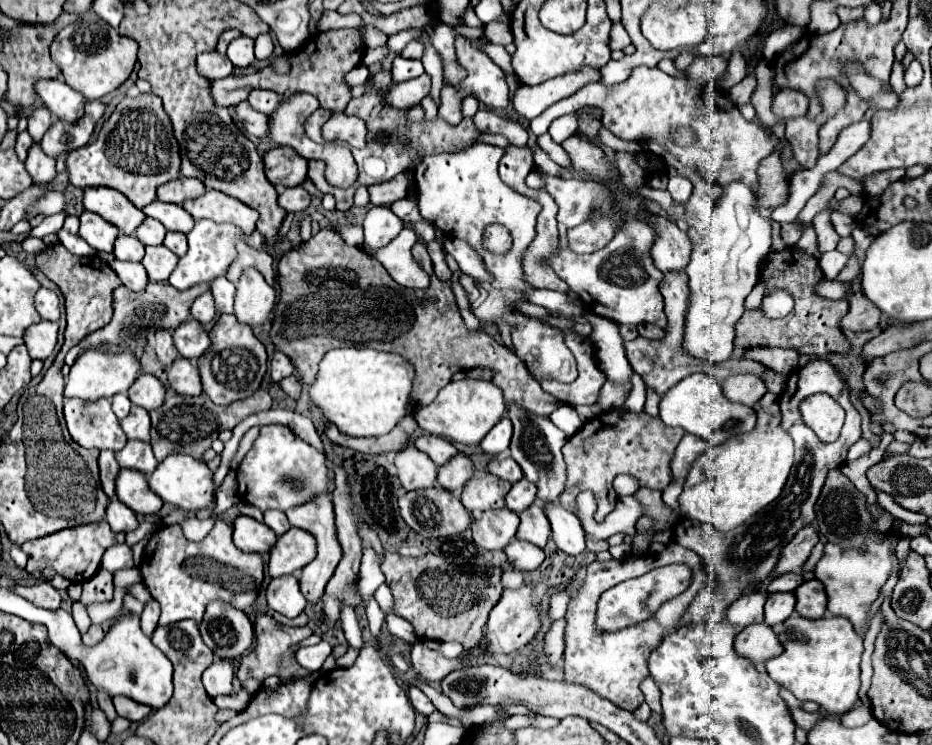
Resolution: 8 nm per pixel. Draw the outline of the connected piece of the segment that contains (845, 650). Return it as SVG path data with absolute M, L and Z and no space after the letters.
M791 615L787 621L783 621L781 625L775 627L777 639L783 645L783 653L779 657L769 659L767 665L767 673L769 677L779 683L783 689L791 691L797 699L801 701L815 701L817 705L821 705L827 713L831 715L843 715L849 709L853 709L855 701L859 699L859 663L861 663L861 653L863 653L863 639L853 631L853 625L849 623L849 619L845 617L823 617L823 619L805 619L801 615Z

